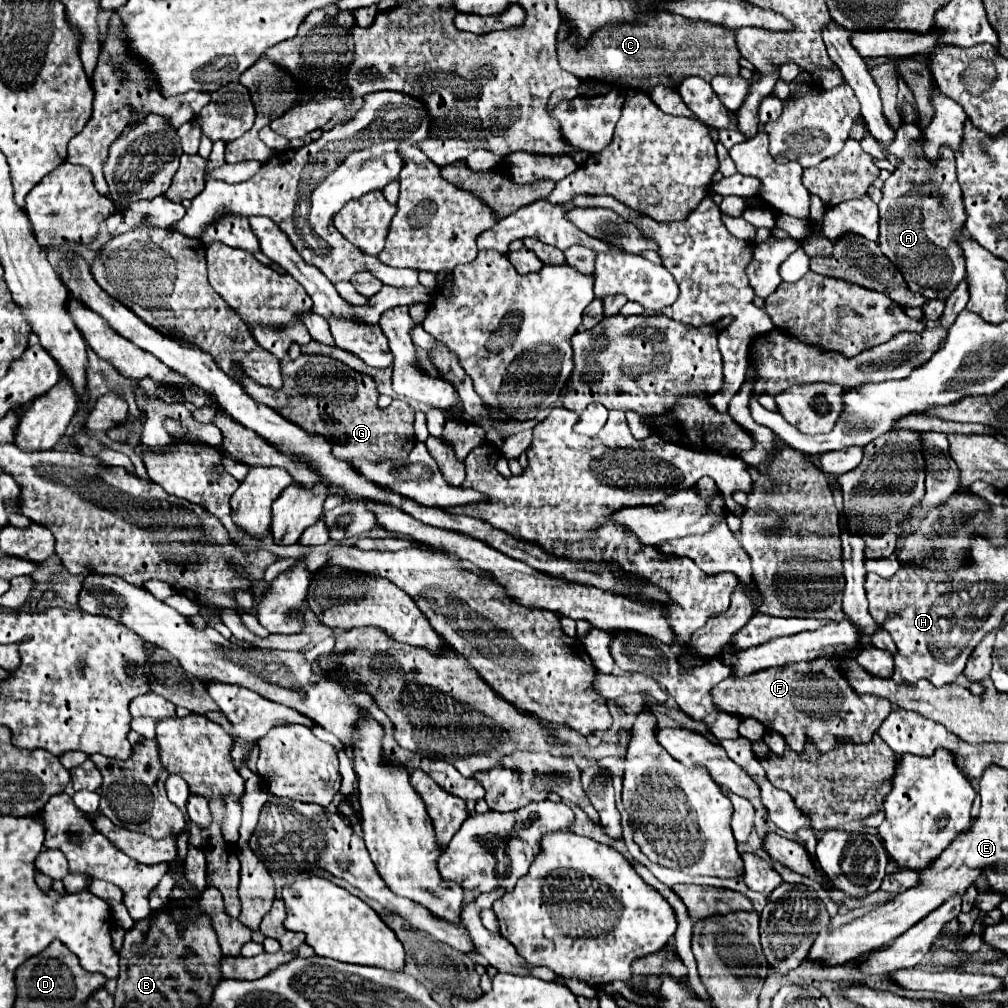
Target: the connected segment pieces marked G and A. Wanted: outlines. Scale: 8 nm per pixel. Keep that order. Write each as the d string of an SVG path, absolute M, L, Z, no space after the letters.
M300 356L294 364L288 364L284 368L284 386L276 392L258 386L244 372L240 372L238 378L254 400L272 406L272 410L284 414L284 418L292 418L292 422L304 426L304 430L310 434L328 438L328 442L334 444L332 454L336 454L336 458L406 458L416 444L412 428L414 410L400 400L396 400L386 410L380 410L376 406L378 390L374 380L360 372L354 372L338 360L322 356Z
M902 124L890 146L890 152L902 158L896 172L884 182L880 200L880 248L902 272L908 288L924 298L946 300L964 280L964 256L954 236L964 228L966 212L962 190L956 180L954 152L944 150L942 158L932 164L924 158L920 128Z

